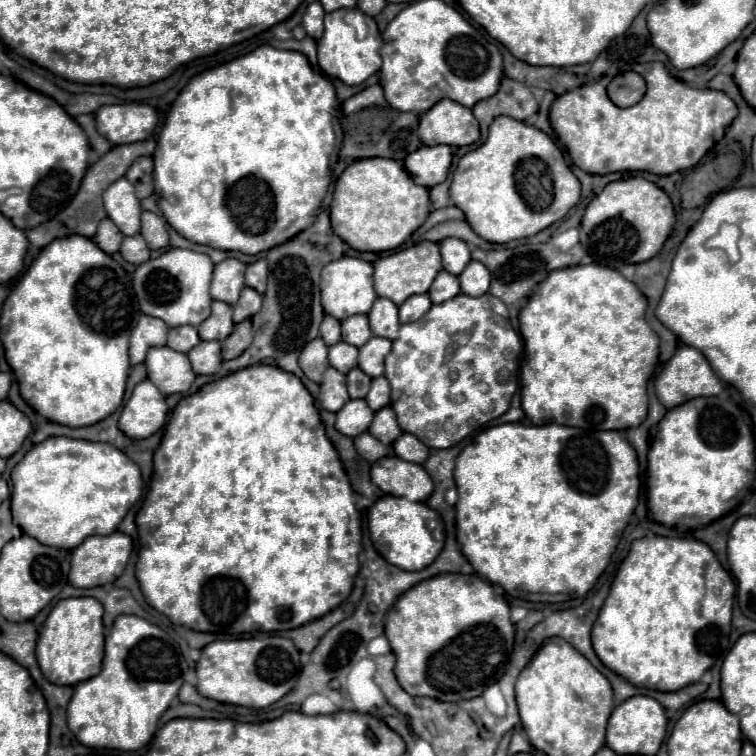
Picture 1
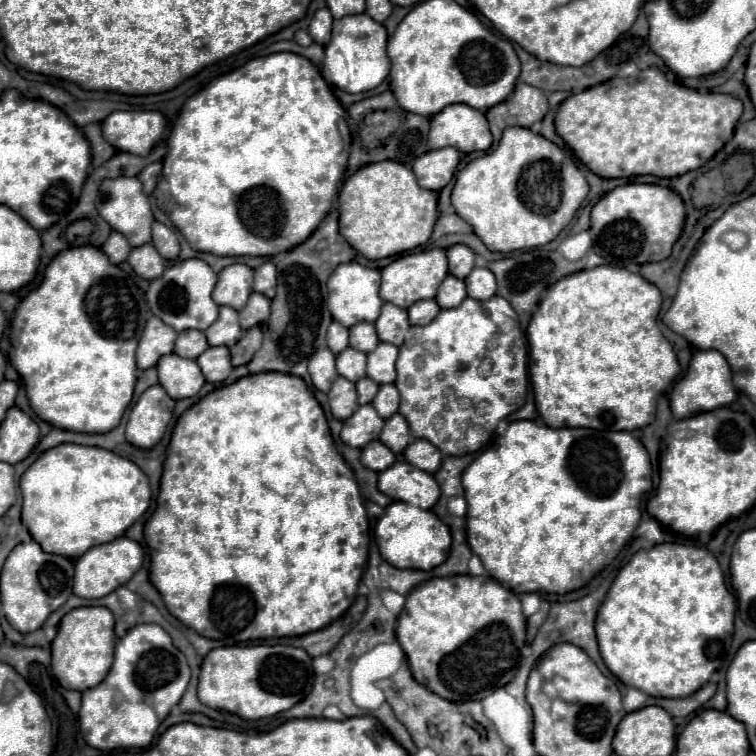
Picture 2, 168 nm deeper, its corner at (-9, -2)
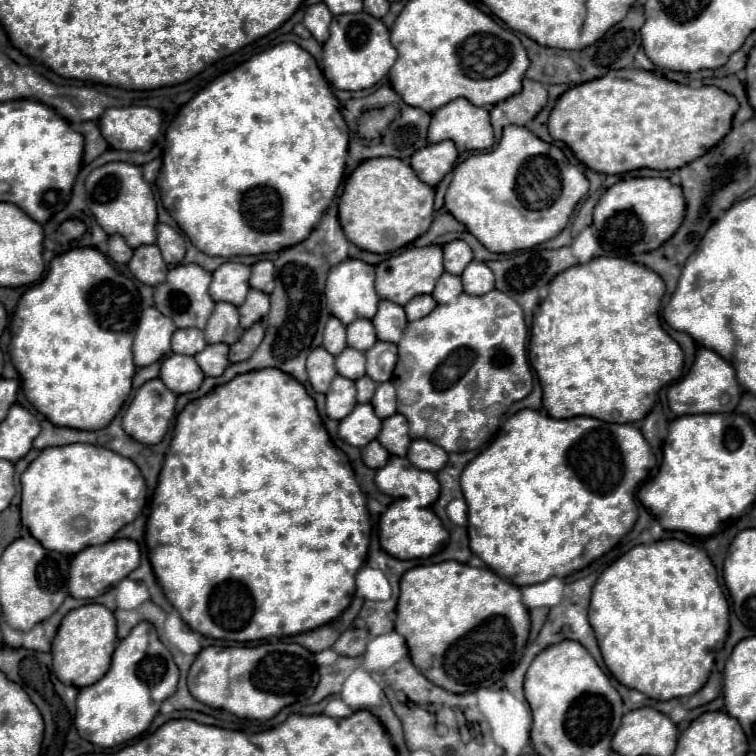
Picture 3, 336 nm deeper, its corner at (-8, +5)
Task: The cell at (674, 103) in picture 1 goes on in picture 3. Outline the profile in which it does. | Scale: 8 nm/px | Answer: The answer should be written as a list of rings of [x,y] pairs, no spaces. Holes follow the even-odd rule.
[[[630,68],[608,72],[604,78],[596,78],[566,90],[550,112],[548,130],[554,140],[564,142],[576,154],[576,158],[594,172],[622,174],[638,168],[676,170],[704,156],[704,152],[716,146],[730,132],[736,110],[736,98],[716,86],[690,88],[670,82],[664,76],[656,76],[654,72]]]

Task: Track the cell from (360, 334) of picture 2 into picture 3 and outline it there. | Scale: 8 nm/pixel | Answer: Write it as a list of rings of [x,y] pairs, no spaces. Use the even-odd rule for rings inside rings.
[[[354,320],[352,324],[346,326],[348,328],[348,346],[356,348],[360,352],[366,352],[368,348],[372,348],[372,344],[376,344],[376,332],[370,320]]]

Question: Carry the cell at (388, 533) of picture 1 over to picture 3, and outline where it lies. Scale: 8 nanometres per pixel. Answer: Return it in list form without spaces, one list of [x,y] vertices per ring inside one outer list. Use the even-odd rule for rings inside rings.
[[[400,498],[394,500],[388,510],[380,516],[380,546],[384,552],[398,560],[414,560],[414,558],[428,558],[432,556],[446,540],[448,532],[444,530],[440,518],[430,508],[418,508],[410,500]]]

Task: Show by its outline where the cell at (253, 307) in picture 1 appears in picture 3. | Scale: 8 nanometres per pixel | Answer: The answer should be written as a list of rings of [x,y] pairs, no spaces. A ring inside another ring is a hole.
[[[250,290],[246,296],[246,302],[238,308],[240,312],[240,326],[242,328],[250,328],[254,322],[260,322],[266,318],[268,314],[268,294],[260,292],[260,290]]]

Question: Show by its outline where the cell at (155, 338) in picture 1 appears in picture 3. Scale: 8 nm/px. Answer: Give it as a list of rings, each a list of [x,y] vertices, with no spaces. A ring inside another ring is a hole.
[[[154,306],[144,308],[136,338],[132,344],[134,364],[136,366],[150,366],[158,362],[162,356],[170,354],[170,338],[176,332],[176,326],[168,316],[160,314]]]

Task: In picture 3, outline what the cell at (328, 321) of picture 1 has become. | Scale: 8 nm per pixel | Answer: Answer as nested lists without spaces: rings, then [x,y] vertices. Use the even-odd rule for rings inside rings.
[[[330,318],[324,328],[324,342],[322,346],[332,352],[334,356],[346,348],[346,326],[338,318]]]

